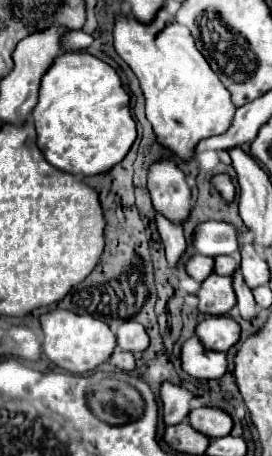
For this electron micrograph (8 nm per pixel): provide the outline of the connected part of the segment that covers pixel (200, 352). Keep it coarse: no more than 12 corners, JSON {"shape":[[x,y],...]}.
{"shape":[[196,337],[180,349],[182,371],[218,379],[226,353],[208,351]]}

